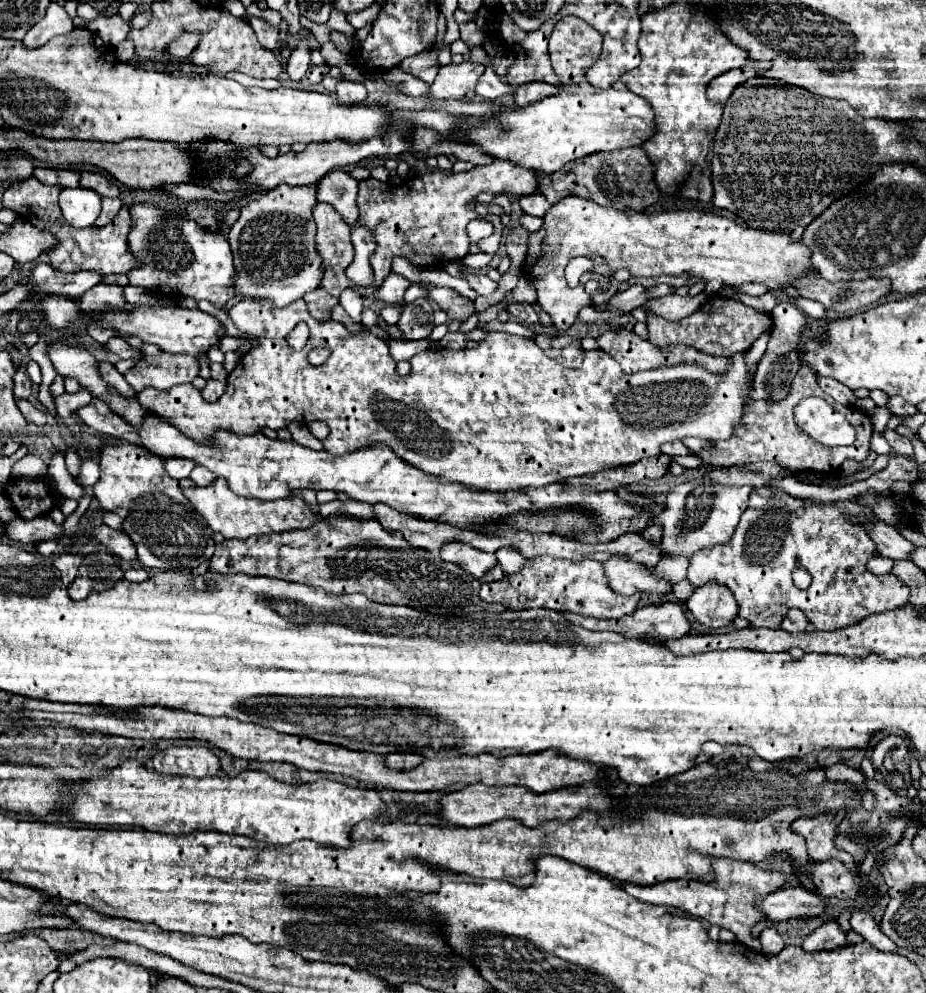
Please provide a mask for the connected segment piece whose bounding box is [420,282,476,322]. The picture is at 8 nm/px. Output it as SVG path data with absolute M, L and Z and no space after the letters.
M420 282L420 286L428 292L426 296L430 300L434 300L436 304L440 304L440 308L456 322L466 322L472 314L476 314L474 302L470 298L460 296L456 290L452 288L442 288L442 286L434 286L434 284L426 284Z

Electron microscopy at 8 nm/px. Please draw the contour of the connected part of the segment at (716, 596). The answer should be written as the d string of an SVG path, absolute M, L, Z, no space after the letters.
M718 582L696 588L686 606L692 616L708 628L728 626L736 618L736 600L732 592Z

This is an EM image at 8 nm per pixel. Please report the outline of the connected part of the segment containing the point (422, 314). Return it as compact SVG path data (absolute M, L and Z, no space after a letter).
M418 298L412 304L404 304L402 316L398 320L398 330L402 332L402 340L424 340L432 334L434 316L432 306L426 298Z

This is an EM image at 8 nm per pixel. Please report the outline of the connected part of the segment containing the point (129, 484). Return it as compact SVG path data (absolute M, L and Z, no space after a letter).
M106 444L100 454L102 478L94 486L94 496L104 512L116 512L124 520L124 532L138 548L138 562L144 568L192 570L214 556L212 530L182 494L190 480L174 480L164 470L164 460L146 448L132 444Z

